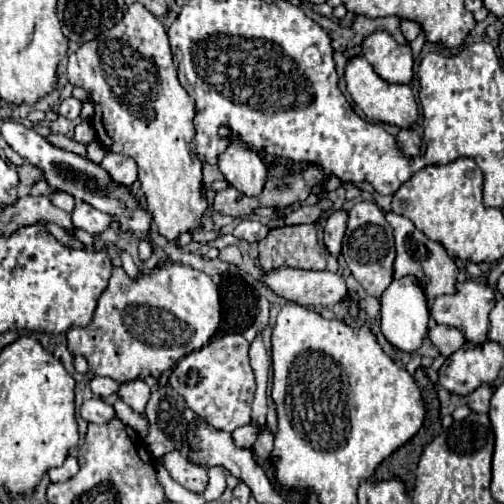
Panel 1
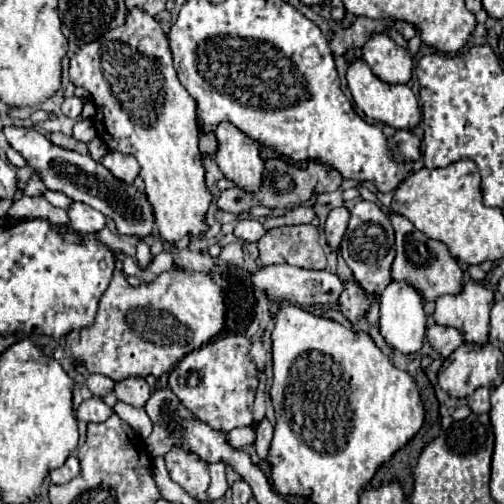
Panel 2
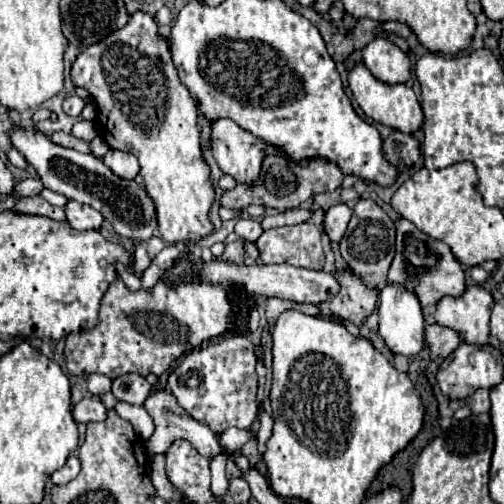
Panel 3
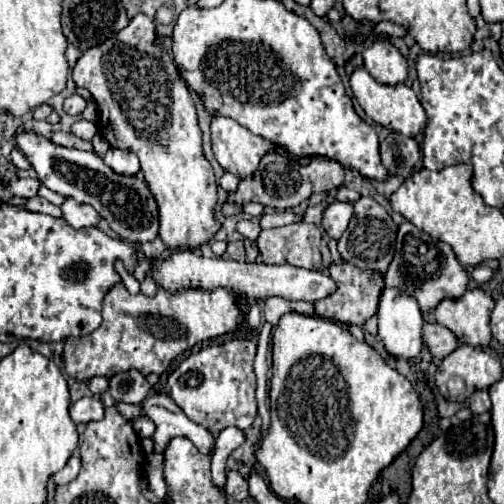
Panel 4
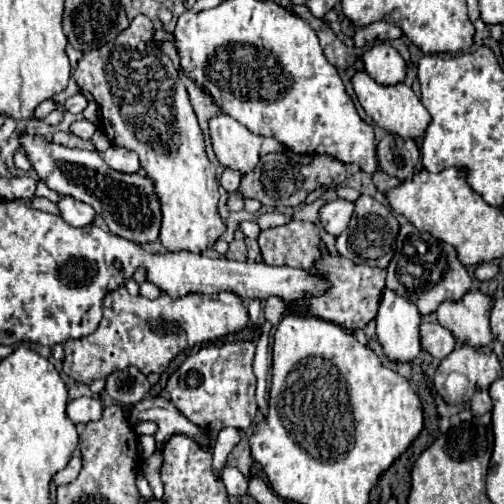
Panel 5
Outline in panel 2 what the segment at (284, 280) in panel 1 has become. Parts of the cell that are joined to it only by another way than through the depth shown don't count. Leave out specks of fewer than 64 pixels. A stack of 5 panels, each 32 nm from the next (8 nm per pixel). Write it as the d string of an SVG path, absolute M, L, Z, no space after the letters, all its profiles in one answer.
M272 266L272 268L260 268L256 274L252 274L250 278L252 288L256 290L264 290L272 296L284 298L290 304L298 304L302 308L310 308L310 306L328 306L328 304L336 304L340 294L344 292L344 282L342 278L338 278L336 274L328 272L328 270L304 270L304 268L296 268L296 266Z

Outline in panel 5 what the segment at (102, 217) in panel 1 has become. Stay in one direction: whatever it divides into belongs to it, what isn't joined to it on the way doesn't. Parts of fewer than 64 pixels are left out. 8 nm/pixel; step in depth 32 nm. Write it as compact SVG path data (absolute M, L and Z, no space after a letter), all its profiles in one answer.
M64 196L60 202L58 202L58 208L60 208L60 216L70 224L70 226L76 226L76 228L84 228L84 226L90 226L94 224L96 220L96 212L92 206L84 204L84 202L78 202L70 196Z

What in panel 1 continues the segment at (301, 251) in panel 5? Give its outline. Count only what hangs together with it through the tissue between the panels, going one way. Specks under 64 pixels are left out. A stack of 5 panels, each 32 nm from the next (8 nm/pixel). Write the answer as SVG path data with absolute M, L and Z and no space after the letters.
M316 224L282 226L270 230L270 234L258 244L262 272L276 268L300 268L300 270L324 270L326 250L318 242Z

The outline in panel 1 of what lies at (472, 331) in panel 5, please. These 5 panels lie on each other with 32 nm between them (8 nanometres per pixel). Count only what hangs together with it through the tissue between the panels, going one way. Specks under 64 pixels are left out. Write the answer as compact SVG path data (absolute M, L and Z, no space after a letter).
M468 278L468 280L456 282L456 292L454 294L438 296L432 302L430 314L436 320L436 324L446 324L446 326L460 328L460 332L466 336L466 340L480 344L488 336L488 314L490 314L494 304L496 304L494 290L490 286L486 286L484 282L480 282L480 280Z

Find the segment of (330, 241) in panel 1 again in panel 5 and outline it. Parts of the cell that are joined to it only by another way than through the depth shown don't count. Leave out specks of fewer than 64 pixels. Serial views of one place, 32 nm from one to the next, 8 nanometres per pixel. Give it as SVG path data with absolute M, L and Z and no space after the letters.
M336 198L336 200L328 202L320 210L320 220L322 220L324 230L338 238L348 228L352 212L354 212L354 204L348 202L348 200L338 200Z

